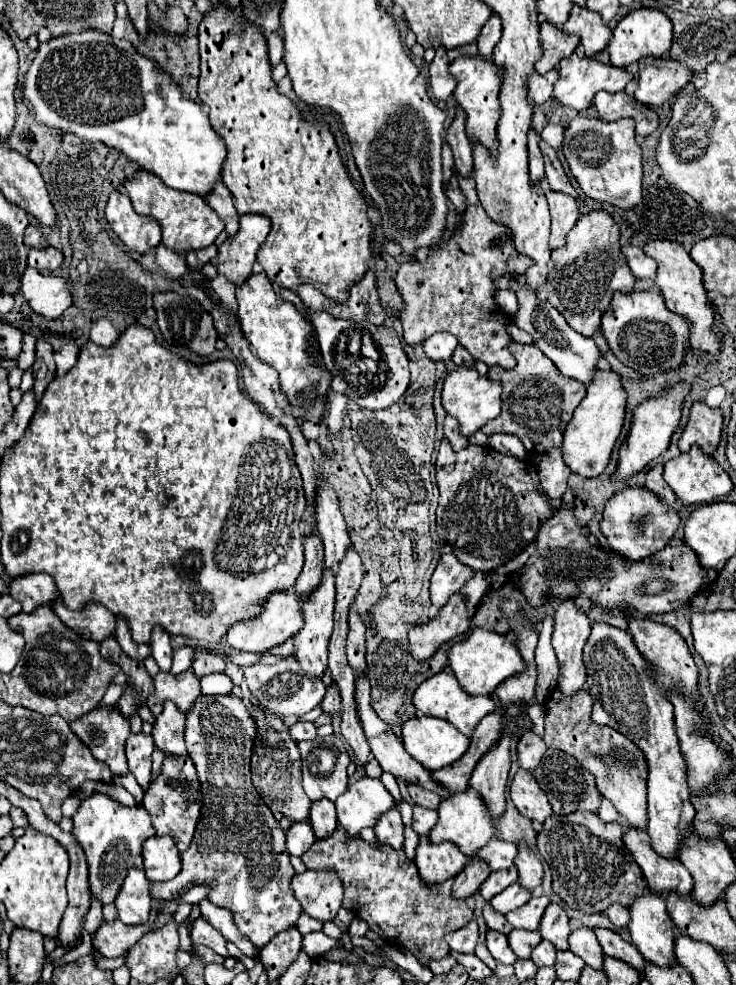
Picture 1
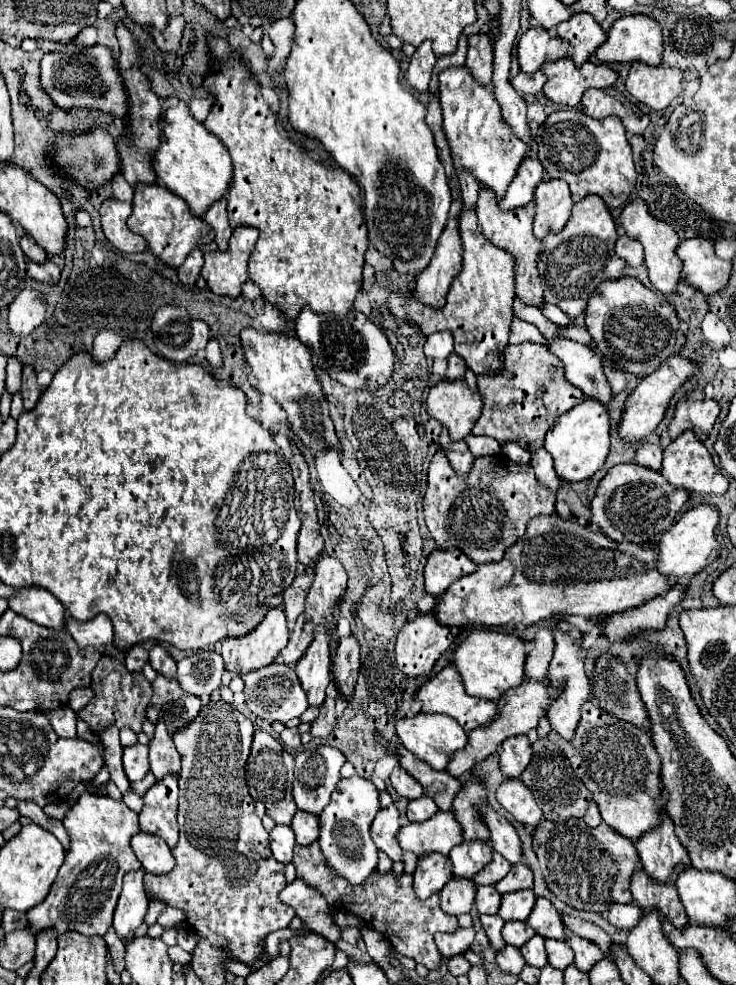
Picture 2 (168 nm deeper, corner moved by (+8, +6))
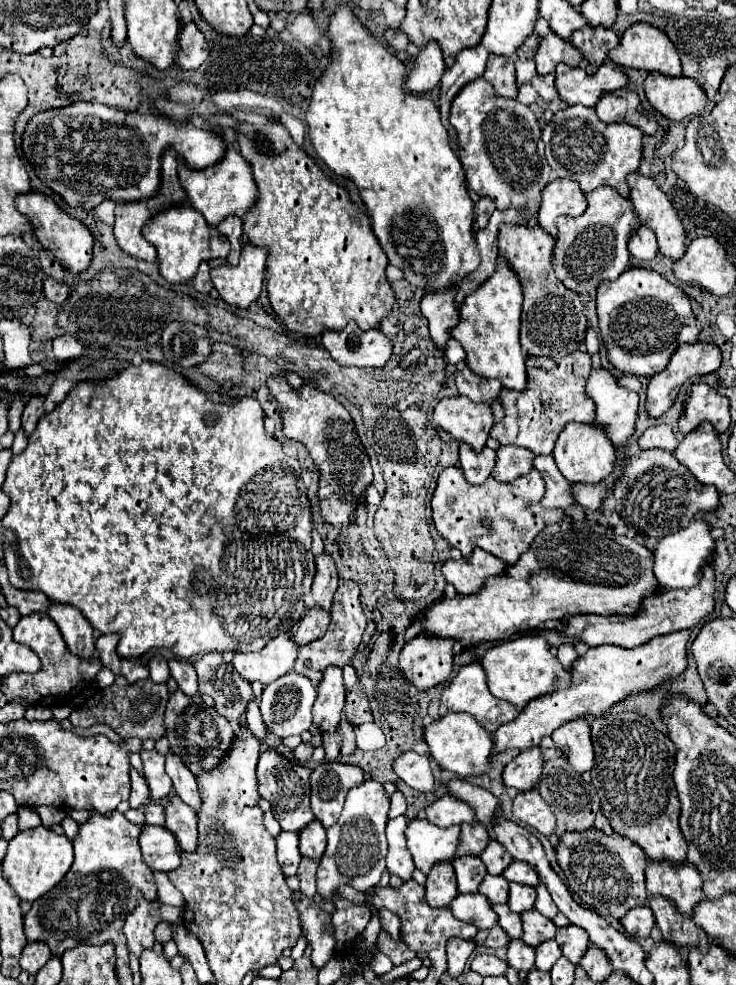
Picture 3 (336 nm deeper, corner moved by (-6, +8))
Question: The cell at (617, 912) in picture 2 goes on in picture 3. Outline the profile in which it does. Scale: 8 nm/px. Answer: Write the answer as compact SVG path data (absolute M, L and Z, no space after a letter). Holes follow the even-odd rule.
M649 906L633 908L623 918L621 924L631 938L647 938L655 926L655 916Z

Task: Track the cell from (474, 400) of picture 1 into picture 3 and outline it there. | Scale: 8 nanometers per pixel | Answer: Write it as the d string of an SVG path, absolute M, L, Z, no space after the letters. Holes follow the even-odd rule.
M463 396L443 398L433 412L437 426L449 432L455 440L469 444L477 454L485 448L493 414L487 404L475 404Z

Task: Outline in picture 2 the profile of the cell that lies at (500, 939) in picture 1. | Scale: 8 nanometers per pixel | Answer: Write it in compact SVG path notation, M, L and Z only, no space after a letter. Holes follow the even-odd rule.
M497 914L495 916L481 916L481 924L483 924L483 930L485 930L491 946L495 950L503 950L505 948L505 942L501 938L501 930L503 930L505 920L501 920Z

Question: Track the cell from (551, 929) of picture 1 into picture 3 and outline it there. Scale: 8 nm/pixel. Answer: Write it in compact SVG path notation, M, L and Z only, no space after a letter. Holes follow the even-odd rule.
M537 884L535 886L535 890L537 890L537 900L535 900L535 908L543 914L543 916L547 916L549 920L553 920L553 924L555 926L567 926L569 924L569 920L559 912L559 908L555 908L555 902L551 900L551 894L547 892L547 888L545 888L545 884Z

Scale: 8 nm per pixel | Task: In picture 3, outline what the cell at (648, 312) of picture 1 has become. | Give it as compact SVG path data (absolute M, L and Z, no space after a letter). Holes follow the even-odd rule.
M627 268L617 280L597 286L597 316L607 358L617 372L645 376L665 370L679 344L695 342L699 330L687 294L649 268Z

